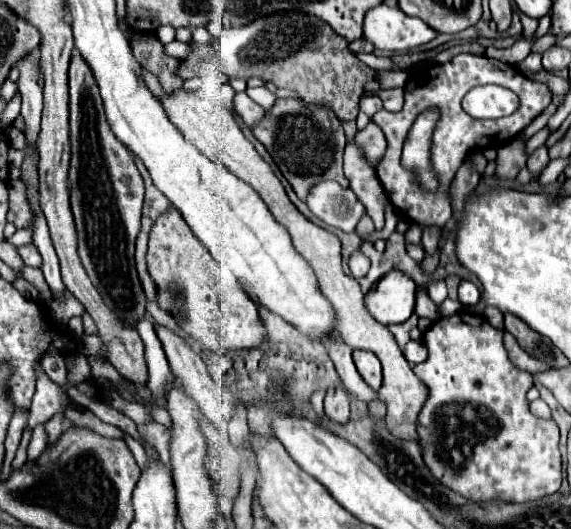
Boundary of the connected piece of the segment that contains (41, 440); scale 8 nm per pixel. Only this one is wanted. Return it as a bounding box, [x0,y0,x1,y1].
[27,425,47,461]

